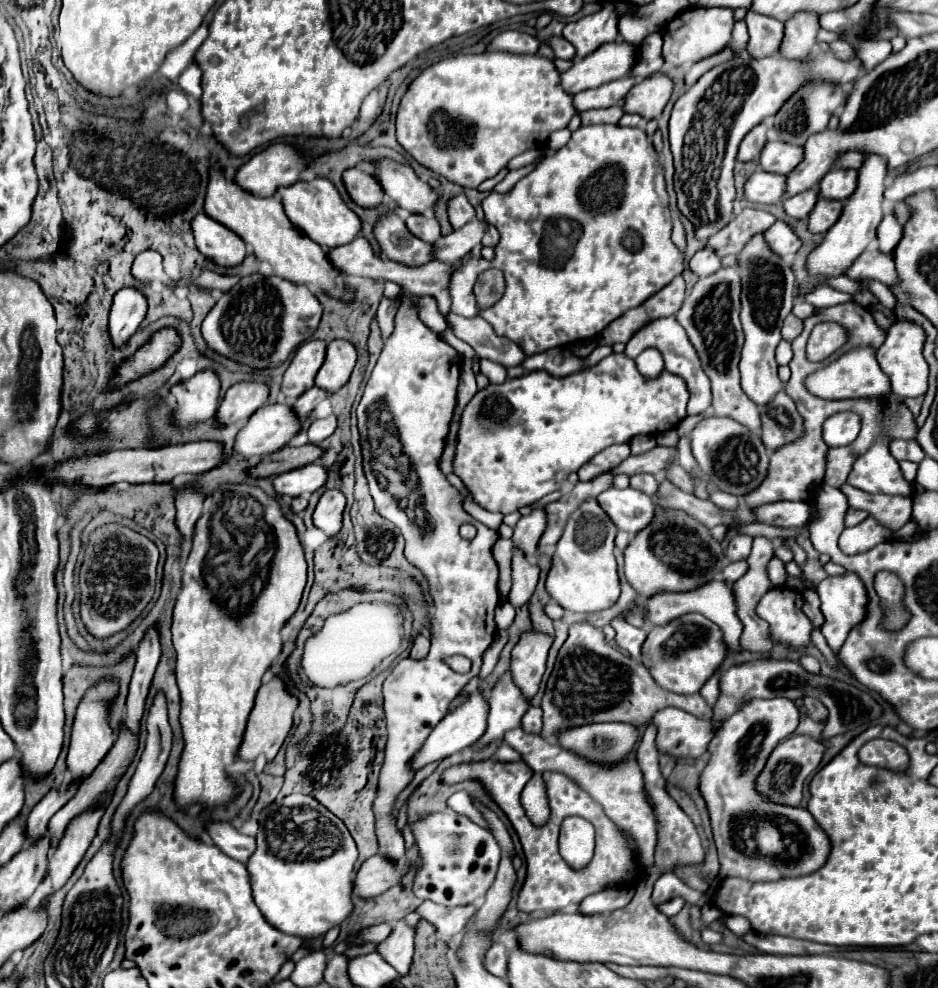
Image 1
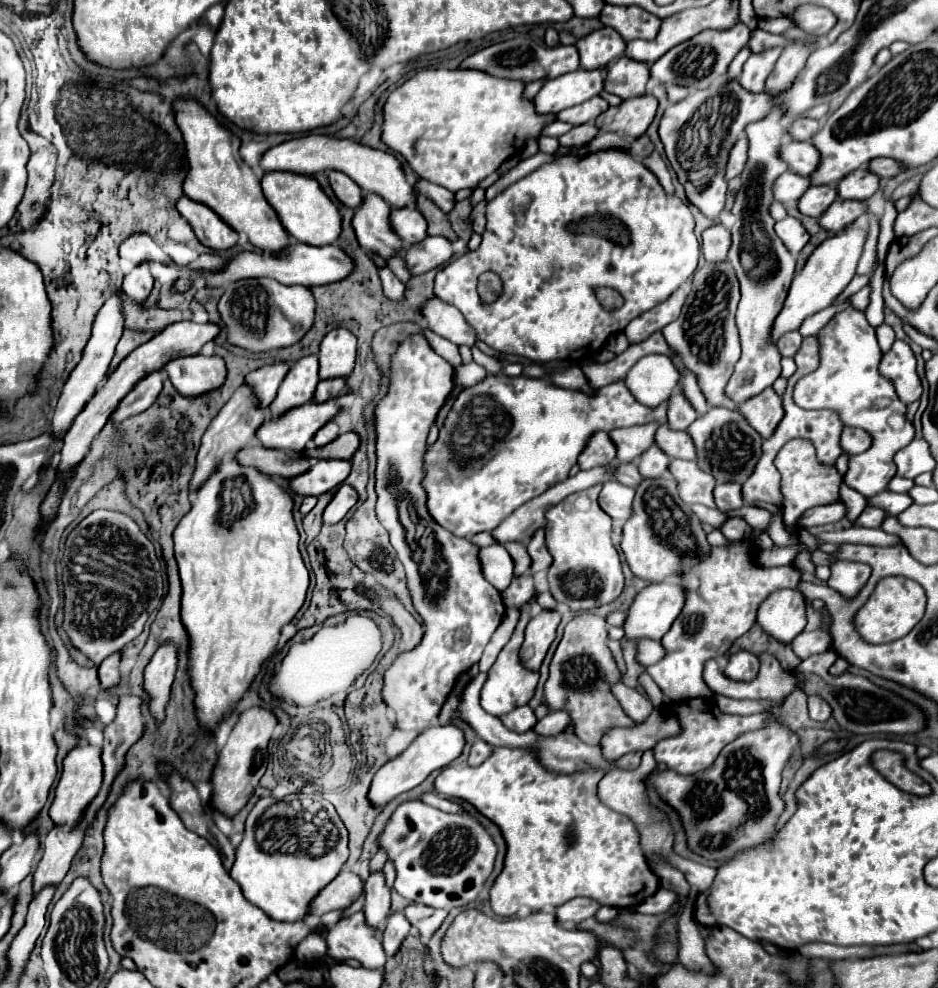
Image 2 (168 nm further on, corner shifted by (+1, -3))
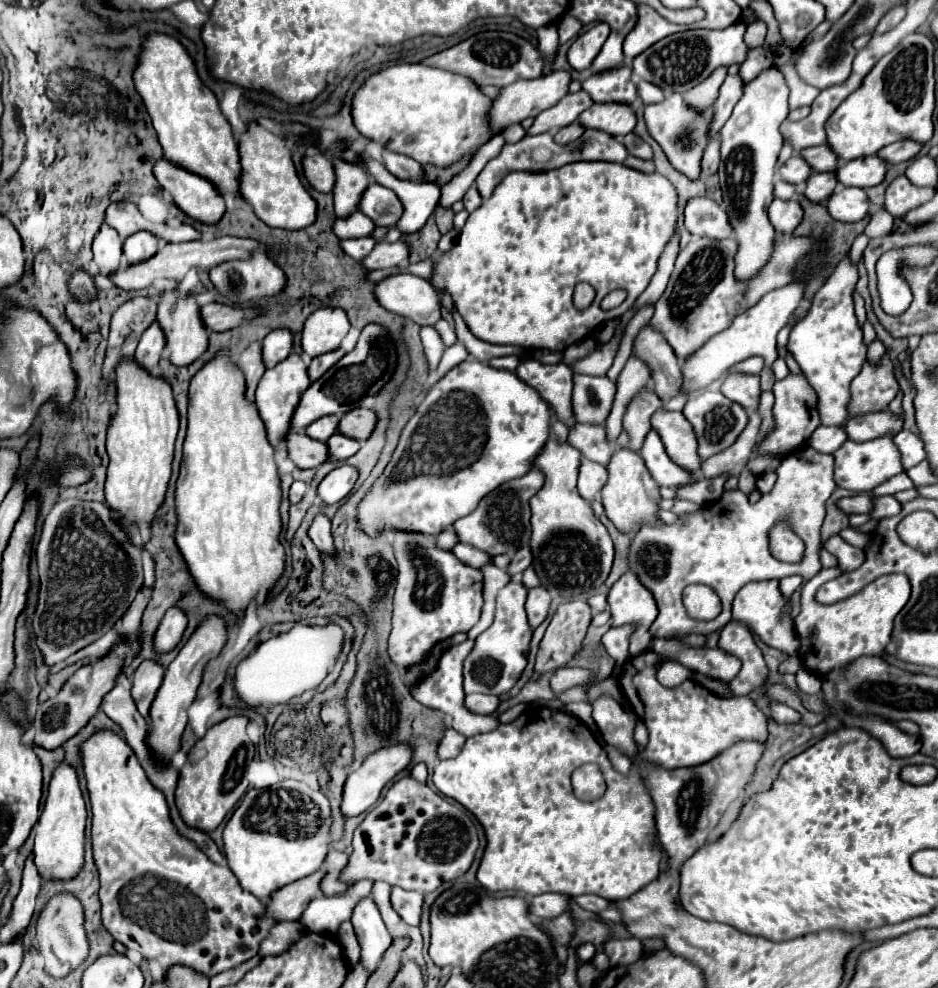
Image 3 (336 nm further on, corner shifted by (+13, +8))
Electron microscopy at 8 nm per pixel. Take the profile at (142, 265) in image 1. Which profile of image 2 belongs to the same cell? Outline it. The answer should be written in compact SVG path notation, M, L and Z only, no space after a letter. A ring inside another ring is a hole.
M147 233L129 235L119 245L119 257L119 265L125 275L143 261L167 263L167 255Z

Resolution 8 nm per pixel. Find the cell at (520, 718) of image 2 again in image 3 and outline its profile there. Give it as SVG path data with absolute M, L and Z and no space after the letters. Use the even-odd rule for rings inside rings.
M469 694L465 698L465 706L477 714L493 714L497 712L499 704L501 704L499 696L491 696L491 694Z

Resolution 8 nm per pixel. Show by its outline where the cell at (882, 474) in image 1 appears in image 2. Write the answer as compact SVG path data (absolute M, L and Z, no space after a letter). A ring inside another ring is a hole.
M847 307L839 311L819 333L819 367L803 377L795 385L795 403L803 409L833 409L839 413L845 427L861 427L871 433L875 443L867 453L853 455L849 459L849 471L845 483L869 499L887 489L887 483L895 477L895 453L907 447L915 429L905 417L905 405L899 403L891 381L883 379L877 371L881 361L881 349L875 337L875 329L865 319L865 313Z

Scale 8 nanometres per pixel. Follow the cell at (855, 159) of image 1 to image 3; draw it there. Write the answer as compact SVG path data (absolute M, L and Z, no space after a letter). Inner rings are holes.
M901 140L901 142L889 144L887 148L881 148L877 152L877 156L881 156L883 160L887 160L889 164L899 164L899 162L905 162L905 160L913 160L919 150L921 150L919 142Z

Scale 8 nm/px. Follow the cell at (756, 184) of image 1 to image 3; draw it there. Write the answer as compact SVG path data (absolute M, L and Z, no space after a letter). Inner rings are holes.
M791 156L785 164L781 164L779 168L777 168L777 176L783 180L783 182L789 182L789 184L803 184L807 178L809 178L809 174L811 174L811 168L809 168L809 164L803 160L801 156Z

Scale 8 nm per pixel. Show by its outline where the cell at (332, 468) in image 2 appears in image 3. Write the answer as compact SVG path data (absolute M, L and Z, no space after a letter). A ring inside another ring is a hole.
M335 434L331 436L331 440L327 440L327 448L331 448L329 462L337 462L337 460L347 460L349 456L353 456L361 448L361 442L347 438L343 434Z

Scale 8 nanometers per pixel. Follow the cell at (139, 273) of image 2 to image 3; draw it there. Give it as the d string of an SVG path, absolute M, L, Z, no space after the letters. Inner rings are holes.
M137 232L129 236L123 244L123 260L125 264L139 264L139 260L147 260L147 256L155 256L159 238L149 232Z

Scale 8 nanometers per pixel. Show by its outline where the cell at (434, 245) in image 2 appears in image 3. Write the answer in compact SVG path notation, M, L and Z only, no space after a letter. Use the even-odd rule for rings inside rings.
M397 240L395 244L389 242L377 242L373 252L361 262L369 270L383 270L383 268L395 268L403 266L411 254L411 246L403 240Z

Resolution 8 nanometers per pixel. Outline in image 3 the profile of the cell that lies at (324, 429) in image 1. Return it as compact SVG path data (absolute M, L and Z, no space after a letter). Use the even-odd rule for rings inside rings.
M323 416L319 420L315 420L313 424L307 426L307 436L313 436L315 440L327 440L329 436L333 436L337 432L337 424L339 424L339 416Z

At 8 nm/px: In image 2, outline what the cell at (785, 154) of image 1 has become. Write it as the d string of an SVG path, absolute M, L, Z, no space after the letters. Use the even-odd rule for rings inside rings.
M793 141L783 145L783 159L787 159L791 171L799 175L811 175L819 167L821 155L813 143Z

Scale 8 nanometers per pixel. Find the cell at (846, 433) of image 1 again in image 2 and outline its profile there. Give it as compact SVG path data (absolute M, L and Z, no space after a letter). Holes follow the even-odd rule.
M845 427L843 429L843 435L841 435L841 449L849 455L857 455L857 453L863 453L871 447L873 439L871 435L867 435L867 431L863 429L851 429L851 427Z

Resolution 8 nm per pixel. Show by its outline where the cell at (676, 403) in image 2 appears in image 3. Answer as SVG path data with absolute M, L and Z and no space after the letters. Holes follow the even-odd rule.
M645 326L639 330L633 354L641 360L645 360L653 370L653 392L663 400L671 400L677 396L683 388L683 372L681 364L673 352L673 348L667 344L667 340L655 332L651 326Z

